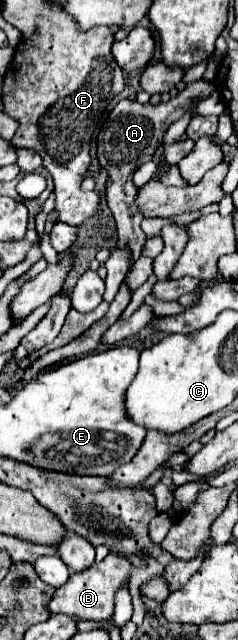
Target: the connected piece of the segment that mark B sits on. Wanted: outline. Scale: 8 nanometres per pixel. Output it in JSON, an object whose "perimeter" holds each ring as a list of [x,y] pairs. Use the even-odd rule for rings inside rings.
{"perimeter":[[[109,553],[103,561],[93,563],[85,571],[71,573],[69,581],[55,589],[55,595],[47,603],[49,613],[65,613],[77,619],[89,621],[107,621],[113,615],[113,597],[121,583],[125,583],[131,575],[131,563],[117,553]]]}

